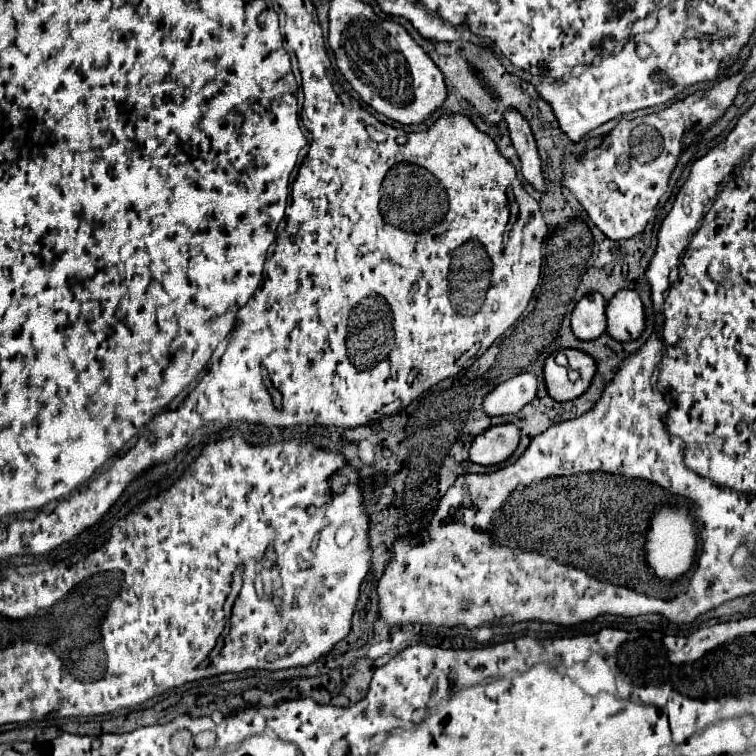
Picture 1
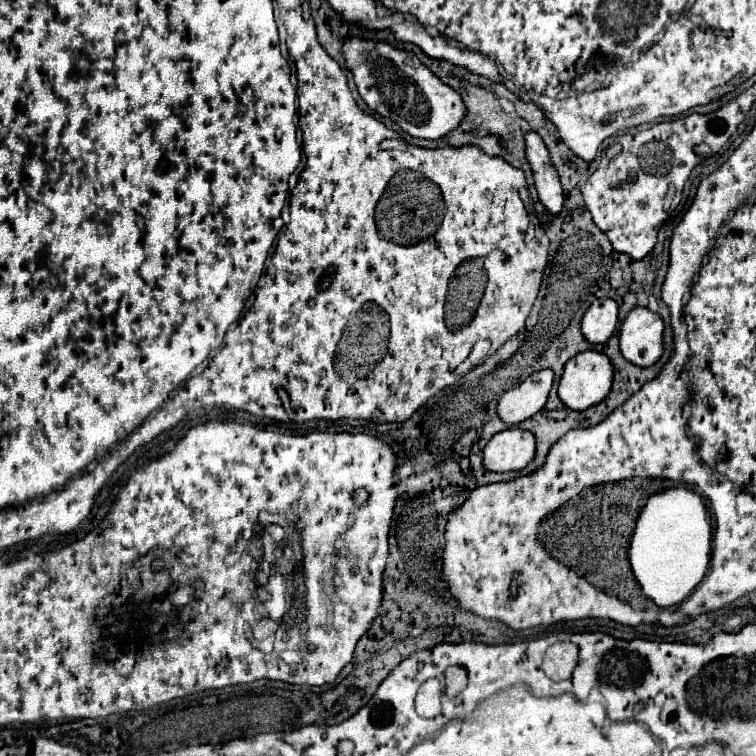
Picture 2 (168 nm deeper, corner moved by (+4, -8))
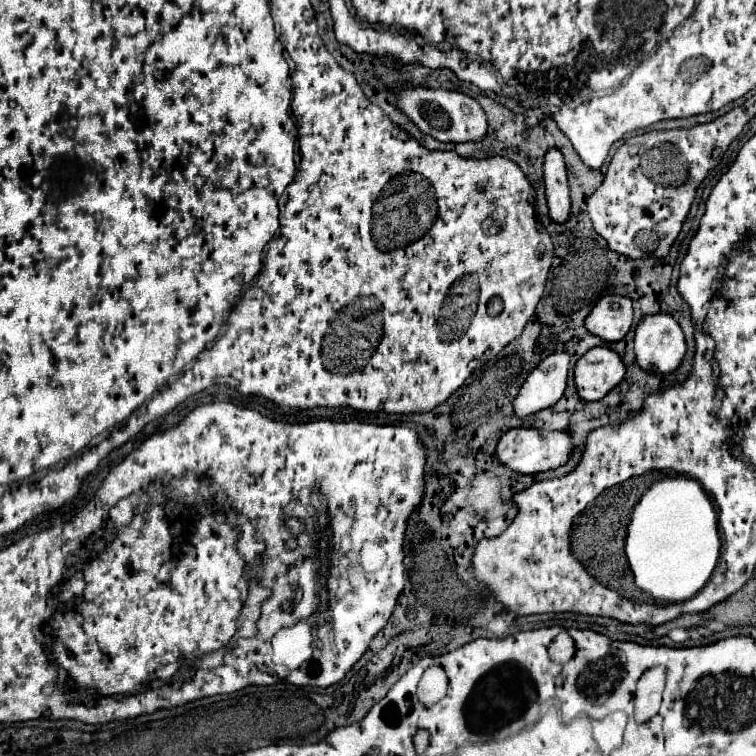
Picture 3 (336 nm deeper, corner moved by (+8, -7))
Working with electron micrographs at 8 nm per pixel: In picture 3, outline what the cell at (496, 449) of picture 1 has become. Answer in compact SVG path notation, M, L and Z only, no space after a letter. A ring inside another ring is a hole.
M511 428L499 438L495 458L513 472L535 474L535 472L563 466L571 454L571 448L573 448L573 444L571 444L571 438L567 432L557 432L557 430L543 432L537 428Z

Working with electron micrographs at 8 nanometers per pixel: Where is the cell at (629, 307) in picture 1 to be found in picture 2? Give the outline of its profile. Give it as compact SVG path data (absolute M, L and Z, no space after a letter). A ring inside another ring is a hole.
M635 307L619 329L621 353L639 367L651 367L663 355L663 319L647 307Z

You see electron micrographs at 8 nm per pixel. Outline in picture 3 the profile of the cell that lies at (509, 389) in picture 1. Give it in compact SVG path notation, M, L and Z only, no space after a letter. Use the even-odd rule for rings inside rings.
M553 352L547 358L543 358L539 366L527 374L519 394L513 400L515 416L525 418L553 406L563 396L567 370L569 354Z

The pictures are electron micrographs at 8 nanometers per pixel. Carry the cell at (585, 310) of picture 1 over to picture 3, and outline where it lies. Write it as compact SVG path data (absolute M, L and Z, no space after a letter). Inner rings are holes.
M603 296L585 318L585 328L605 342L621 340L631 324L633 308L625 296Z

